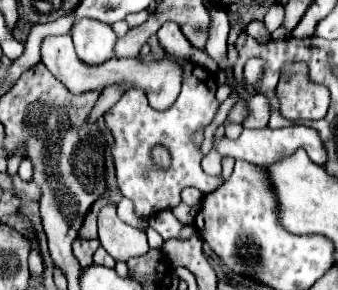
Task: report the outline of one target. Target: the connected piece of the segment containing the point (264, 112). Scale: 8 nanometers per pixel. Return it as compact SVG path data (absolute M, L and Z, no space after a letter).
M254 95L244 103L248 107L248 113L246 113L244 121L242 121L242 127L248 127L248 129L266 127L268 125L268 117L270 117L268 99L264 95Z

